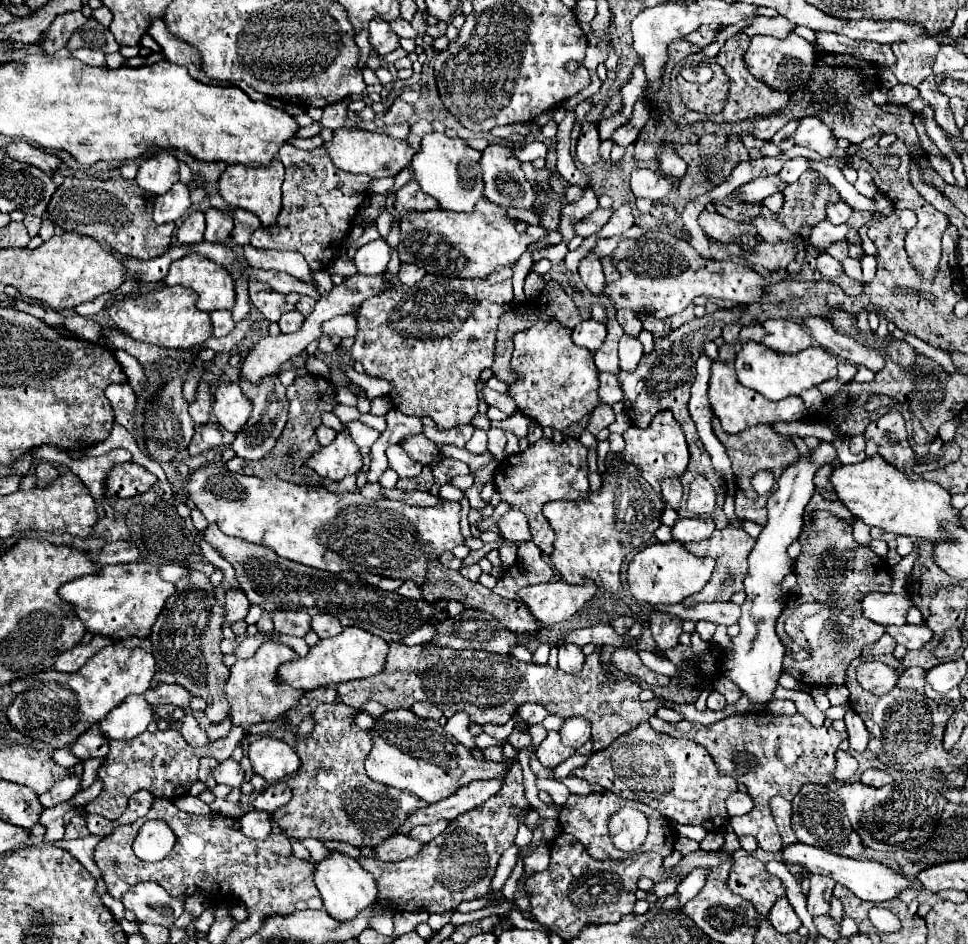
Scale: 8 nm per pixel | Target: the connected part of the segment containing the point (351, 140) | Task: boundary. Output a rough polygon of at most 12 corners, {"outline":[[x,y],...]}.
{"outline":[[339,128],[325,144],[345,172],[395,176],[415,150],[405,140]]}

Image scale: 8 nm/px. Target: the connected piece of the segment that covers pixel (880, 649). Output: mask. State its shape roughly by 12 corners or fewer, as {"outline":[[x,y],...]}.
{"outline":[[883,634],[863,648],[863,656],[891,654],[895,638]]}

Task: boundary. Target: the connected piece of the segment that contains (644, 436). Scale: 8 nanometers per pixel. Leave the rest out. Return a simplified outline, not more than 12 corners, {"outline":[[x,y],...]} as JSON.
{"outline":[[669,410],[623,434],[621,460],[661,492],[685,474],[687,442]]}

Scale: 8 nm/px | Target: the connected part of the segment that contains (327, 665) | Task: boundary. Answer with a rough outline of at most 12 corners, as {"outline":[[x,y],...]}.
{"outline":[[361,628],[281,664],[279,682],[309,692],[383,670],[389,644]]}

